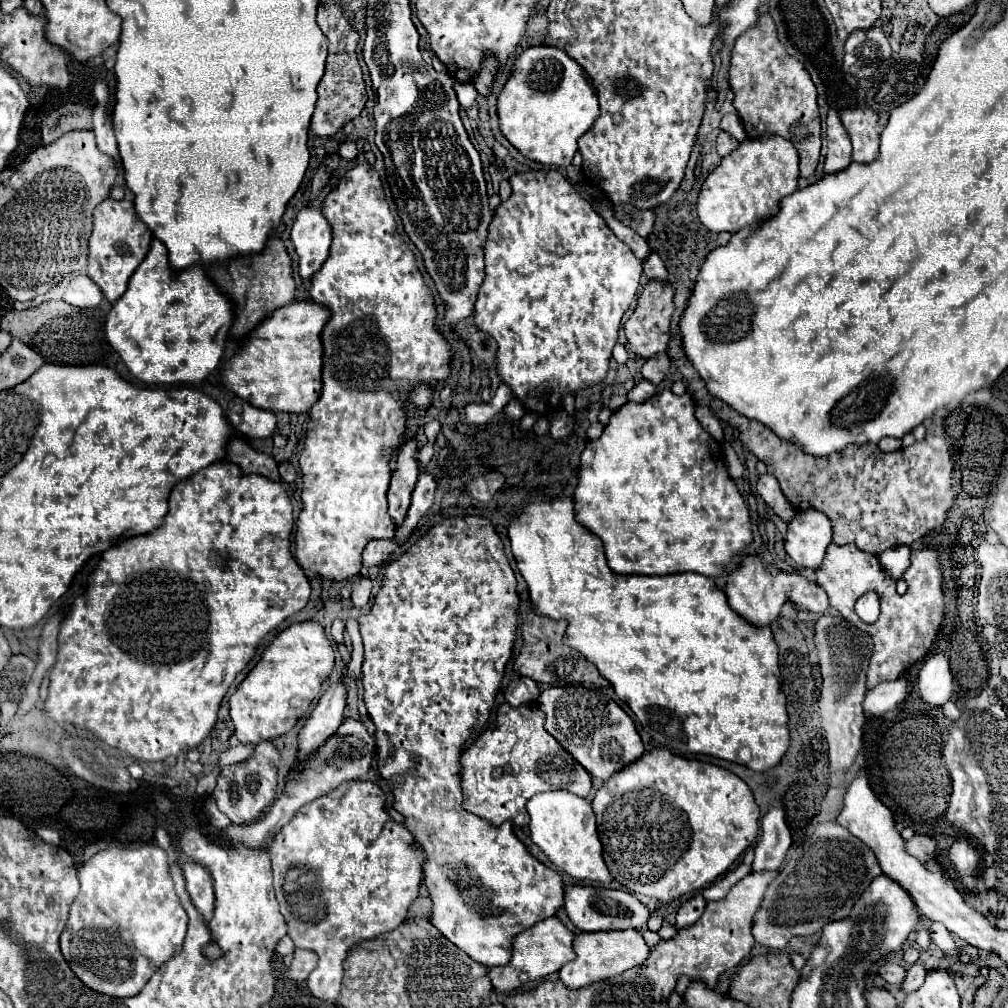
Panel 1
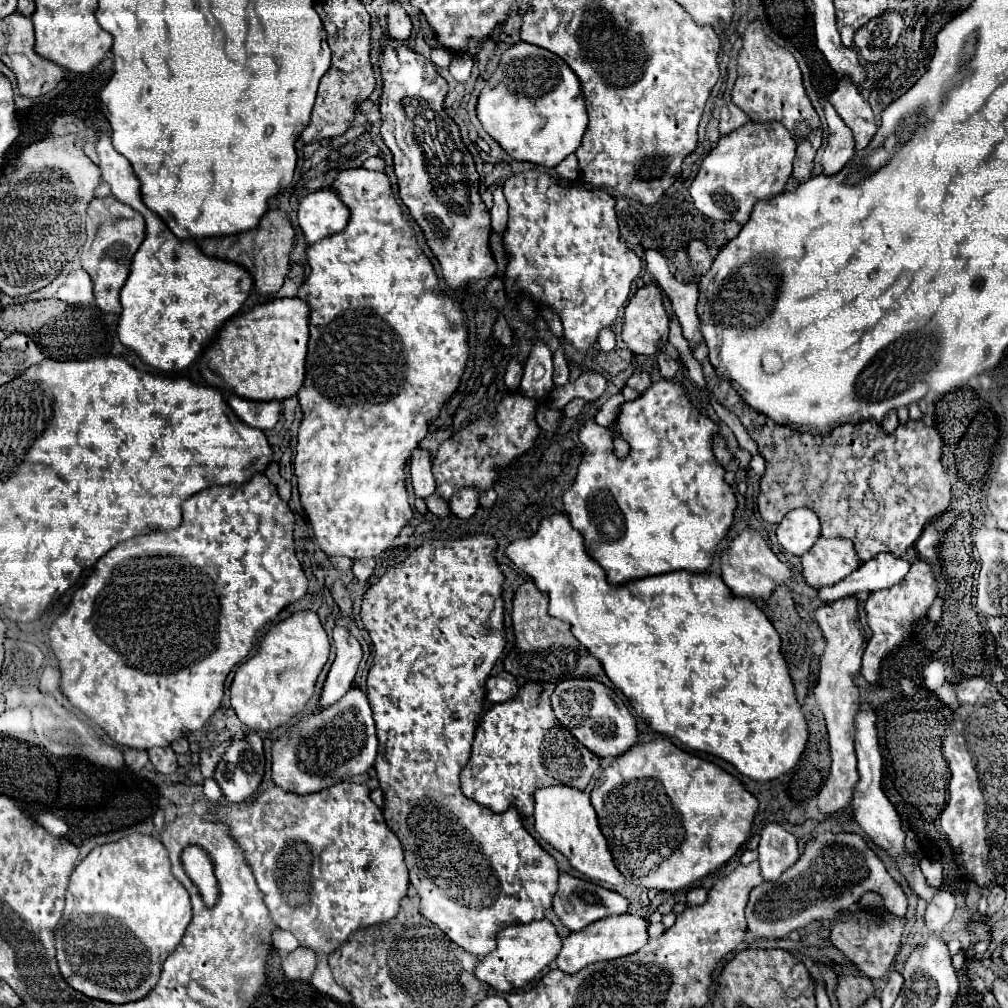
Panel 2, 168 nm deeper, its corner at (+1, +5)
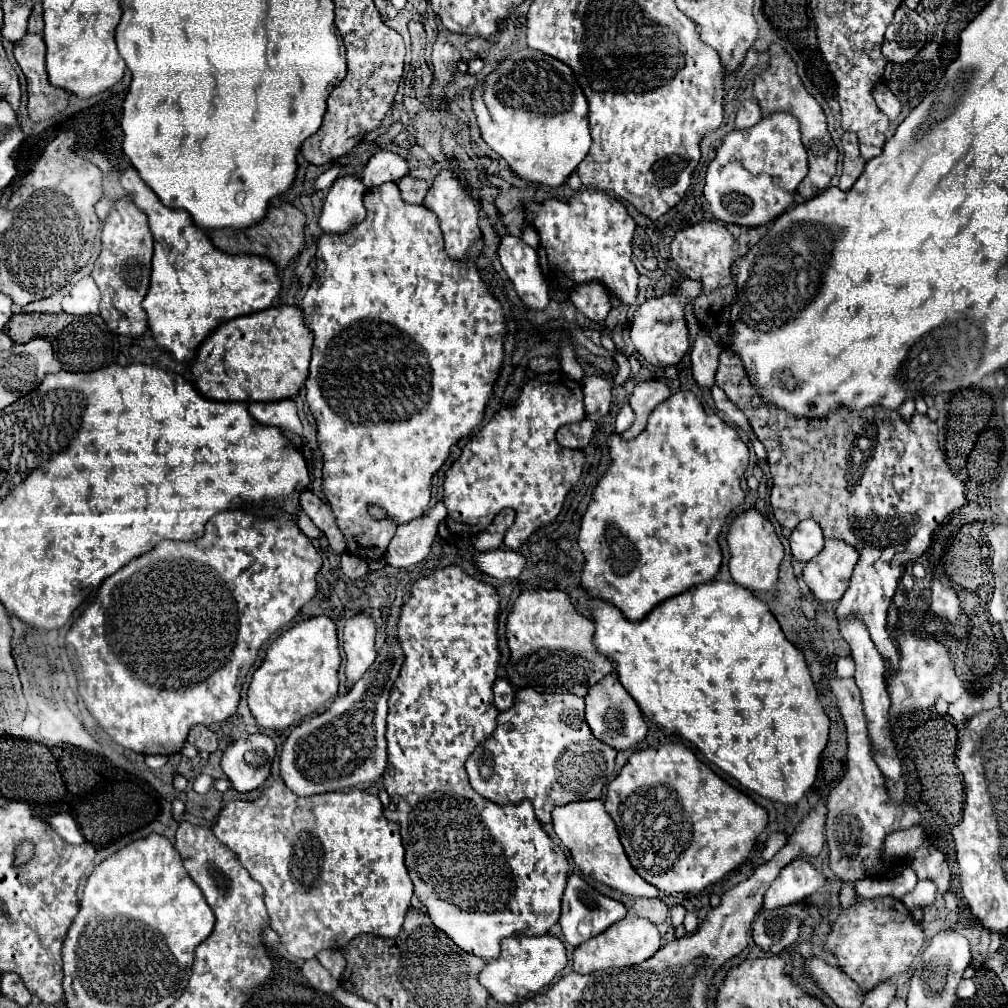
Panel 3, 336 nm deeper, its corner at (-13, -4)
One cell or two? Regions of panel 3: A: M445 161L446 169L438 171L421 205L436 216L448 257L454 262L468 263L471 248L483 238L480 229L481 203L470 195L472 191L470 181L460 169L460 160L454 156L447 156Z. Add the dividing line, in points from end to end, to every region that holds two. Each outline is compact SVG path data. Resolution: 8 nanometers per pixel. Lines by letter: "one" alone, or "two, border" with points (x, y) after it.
A: one

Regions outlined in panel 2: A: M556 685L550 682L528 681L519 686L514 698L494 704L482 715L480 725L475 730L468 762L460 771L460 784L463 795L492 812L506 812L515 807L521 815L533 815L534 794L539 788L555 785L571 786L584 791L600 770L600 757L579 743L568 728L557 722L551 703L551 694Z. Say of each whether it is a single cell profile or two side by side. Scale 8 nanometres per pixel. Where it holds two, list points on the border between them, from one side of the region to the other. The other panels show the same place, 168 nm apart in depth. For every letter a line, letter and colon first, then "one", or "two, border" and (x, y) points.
A: one

